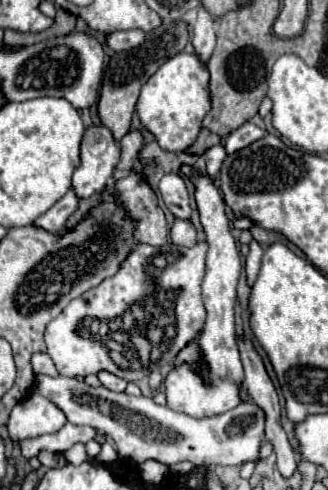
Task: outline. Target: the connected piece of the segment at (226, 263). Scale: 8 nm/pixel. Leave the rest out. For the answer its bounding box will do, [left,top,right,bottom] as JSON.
[166,165,244,417]

